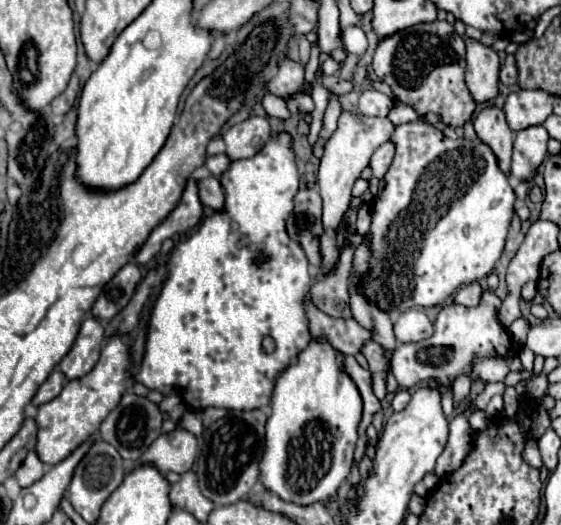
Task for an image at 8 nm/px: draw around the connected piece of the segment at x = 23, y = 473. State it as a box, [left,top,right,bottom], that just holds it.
[16,451,46,487]

